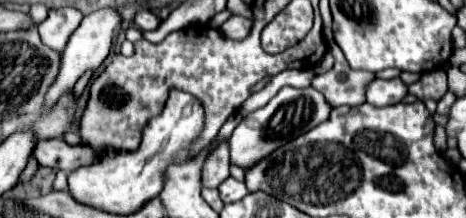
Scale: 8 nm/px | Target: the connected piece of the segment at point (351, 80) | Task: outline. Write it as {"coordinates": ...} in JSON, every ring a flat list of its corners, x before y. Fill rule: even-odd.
{"coordinates":[[330,44,330,52,334,56,334,66,326,74,320,74,312,80,312,86,320,90,332,108,338,106,360,106,364,104,364,86,374,82,376,76,372,72,356,72,348,66,342,50,336,44]]}

